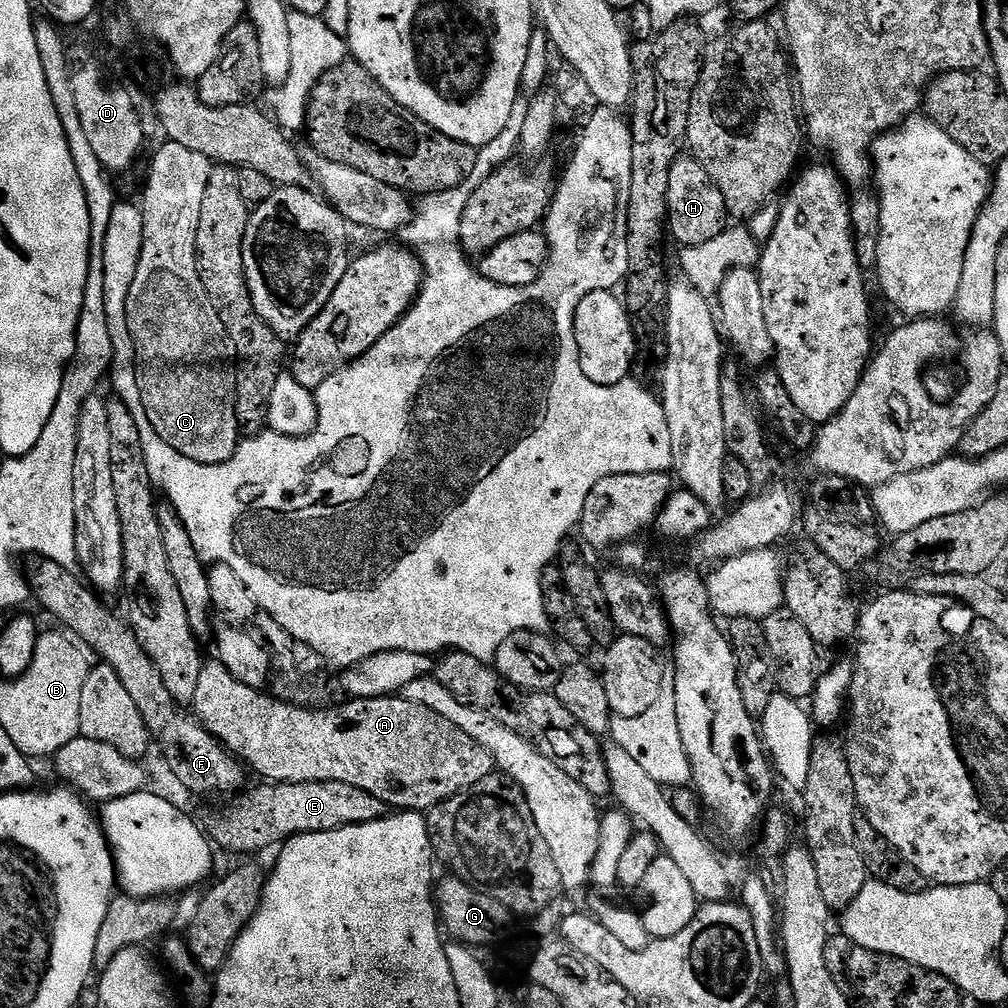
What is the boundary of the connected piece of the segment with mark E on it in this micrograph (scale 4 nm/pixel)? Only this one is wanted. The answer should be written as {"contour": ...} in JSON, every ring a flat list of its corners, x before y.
{"contour":[[260,782,253,792,247,792,237,795,228,816,218,817,212,832,210,828,211,839,228,852,260,852,271,844,283,845,291,836,383,820,390,812,382,798,374,798,374,794,346,782]]}

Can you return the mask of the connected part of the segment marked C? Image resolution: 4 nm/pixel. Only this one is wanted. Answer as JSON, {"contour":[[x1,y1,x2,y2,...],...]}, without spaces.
{"contour":[[171,142,164,145,152,156,152,169,148,172,148,181,144,184,144,237,142,238,142,258,138,262,138,274,134,274,134,282,130,285,130,298,126,298,126,322,130,322,130,338,134,338,134,350,136,351,136,369,138,370,138,390,142,390,142,406,146,406,146,414,150,422,154,422,154,430,178,454,186,454,186,458,194,458,194,462,203,464,221,464,226,462,236,453,236,447,240,445,242,433,240,423,236,417,236,374,230,367,228,369,228,356,230,360,230,348,226,343,224,323,218,318,218,310,214,302,210,302,210,294,206,294,206,286,202,286,202,278,196,261,196,239,198,238,198,222,202,218,202,198,206,194,206,182,210,182,214,164,202,154,194,150,186,150,186,146,178,146]]}

